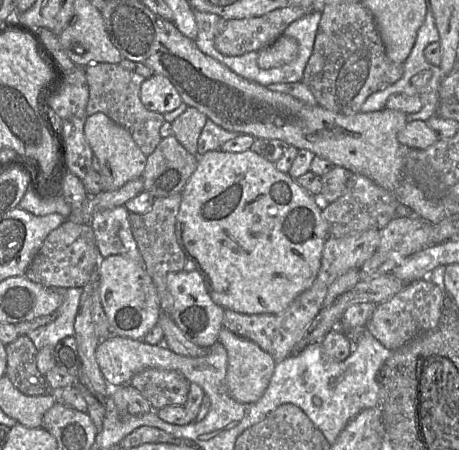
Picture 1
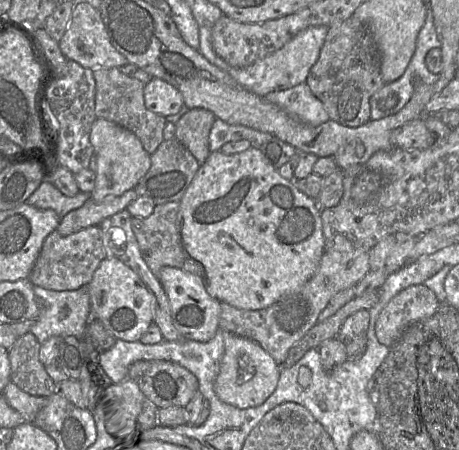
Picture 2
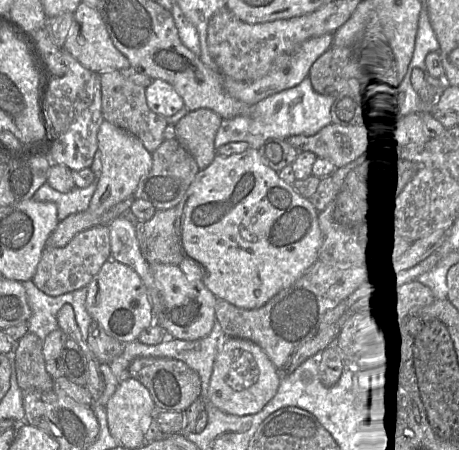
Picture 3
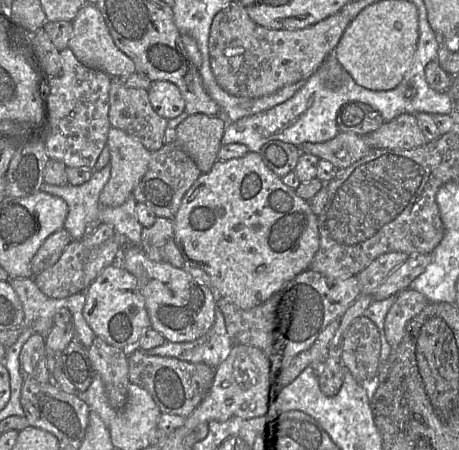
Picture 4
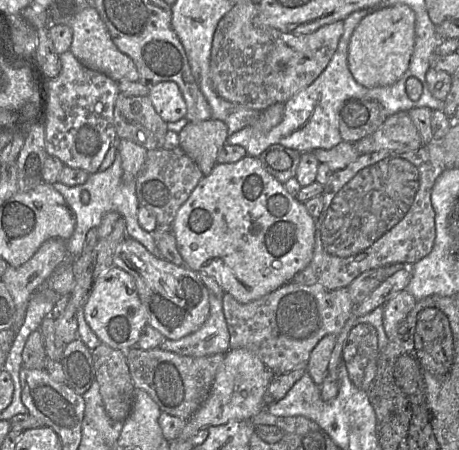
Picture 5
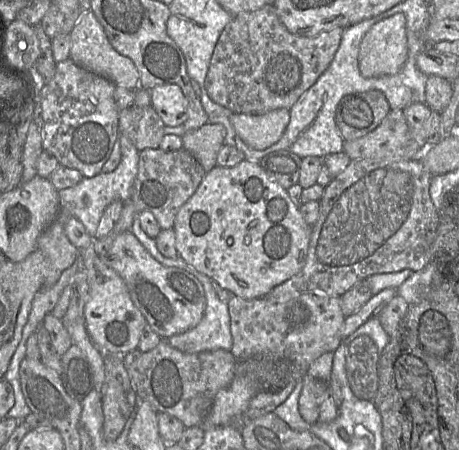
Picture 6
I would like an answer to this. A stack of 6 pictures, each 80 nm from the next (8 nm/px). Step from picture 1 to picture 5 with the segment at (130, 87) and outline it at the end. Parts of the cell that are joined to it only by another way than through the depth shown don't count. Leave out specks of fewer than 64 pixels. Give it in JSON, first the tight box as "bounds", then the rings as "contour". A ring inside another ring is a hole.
{"bounds":[114,94,167,150],"contour":[[[118,94],[114,105],[118,139],[130,140],[146,150],[163,148],[167,123],[157,114],[148,96]]]}

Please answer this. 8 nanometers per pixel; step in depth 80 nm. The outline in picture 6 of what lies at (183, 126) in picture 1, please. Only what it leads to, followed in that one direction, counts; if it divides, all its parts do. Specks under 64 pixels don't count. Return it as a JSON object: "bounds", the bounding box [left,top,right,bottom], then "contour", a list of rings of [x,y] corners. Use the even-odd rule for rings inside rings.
{"bounds":[182,123,226,172],"contour":[[[206,123],[182,135],[183,148],[190,152],[209,172],[217,165],[217,157],[225,144],[226,129],[222,124]]]}

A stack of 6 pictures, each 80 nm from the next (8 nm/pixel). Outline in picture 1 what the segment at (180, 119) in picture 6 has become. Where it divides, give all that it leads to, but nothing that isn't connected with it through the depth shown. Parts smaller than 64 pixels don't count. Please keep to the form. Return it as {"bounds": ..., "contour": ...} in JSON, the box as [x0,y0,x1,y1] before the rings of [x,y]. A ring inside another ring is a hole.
{"bounds":[140,74,182,114],"contour":[[[156,74],[143,81],[140,99],[148,110],[161,114],[171,112],[182,104],[181,96],[169,79]]]}

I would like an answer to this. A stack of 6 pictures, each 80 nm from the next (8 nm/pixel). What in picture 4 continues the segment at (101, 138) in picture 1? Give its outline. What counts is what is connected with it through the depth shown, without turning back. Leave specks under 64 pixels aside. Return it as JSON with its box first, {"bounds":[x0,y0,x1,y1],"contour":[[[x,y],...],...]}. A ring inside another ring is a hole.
{"bounds":[99,127,151,207],"contour":[[[112,127],[106,147],[110,153],[111,175],[104,186],[99,202],[105,207],[123,204],[148,170],[151,152],[134,136]]]}

